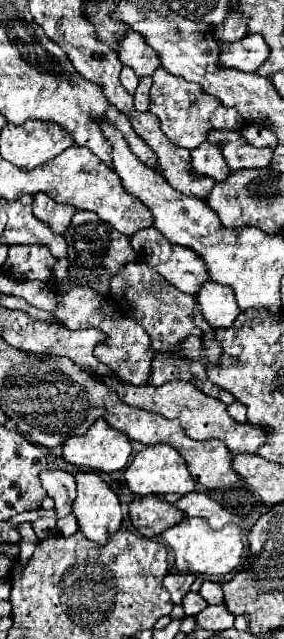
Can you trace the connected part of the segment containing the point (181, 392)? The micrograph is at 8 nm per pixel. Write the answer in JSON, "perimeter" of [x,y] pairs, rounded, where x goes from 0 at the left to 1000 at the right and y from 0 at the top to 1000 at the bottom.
{"perimeter":[[[401,588],[387,592],[366,592],[366,598],[423,620],[430,629],[444,629],[451,635],[479,635],[479,638],[500,638],[500,642],[535,642],[542,648],[563,648],[592,657],[627,657],[641,664],[641,670],[655,673],[655,679],[683,689],[732,689],[732,685],[768,685],[782,689],[803,704],[817,707],[908,707],[908,701],[944,689],[944,673],[930,673],[923,667],[887,667],[873,660],[845,664],[845,660],[824,660],[824,654],[796,645],[796,635],[789,629],[775,629],[768,623],[746,623],[718,613],[704,613],[690,604],[662,601],[662,598],[641,598],[641,595],[606,595],[606,598],[585,598],[570,604],[528,604],[528,601],[507,601],[507,604],[465,604],[465,601],[444,601],[444,598],[423,598],[408,595]]]}

